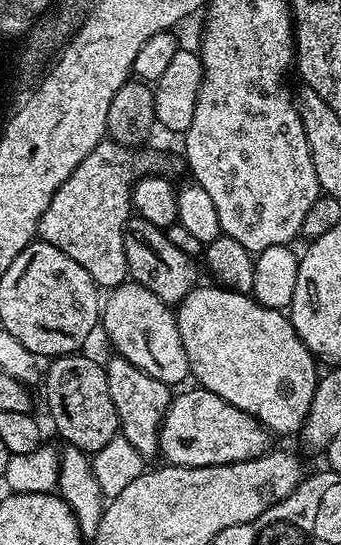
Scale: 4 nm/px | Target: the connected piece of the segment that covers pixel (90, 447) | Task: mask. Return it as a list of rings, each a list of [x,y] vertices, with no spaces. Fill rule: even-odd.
[[[83,352],[67,353],[65,357],[55,358],[52,365],[47,366],[42,377],[44,385],[44,397],[48,400],[48,413],[52,416],[52,425],[60,432],[61,442],[78,447],[86,454],[97,453],[110,443],[120,432],[120,420],[118,411],[114,407],[114,399],[110,399],[110,383],[101,362],[96,362],[92,357],[83,357]]]

